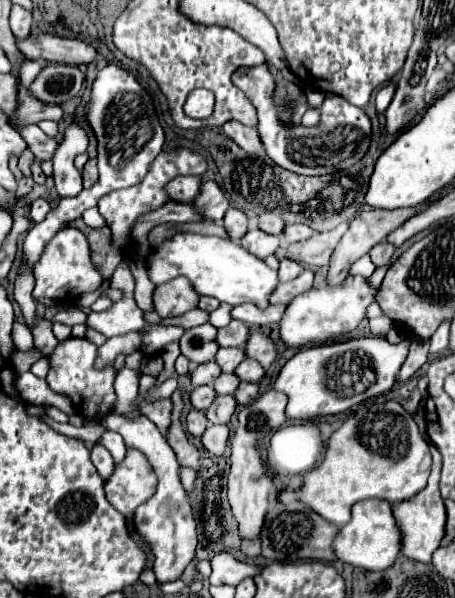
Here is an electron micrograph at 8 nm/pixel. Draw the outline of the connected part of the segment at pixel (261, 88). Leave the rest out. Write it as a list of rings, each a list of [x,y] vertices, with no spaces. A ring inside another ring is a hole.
[[[268,65],[236,69],[232,83],[242,89],[258,111],[258,131],[268,157],[280,167],[298,175],[324,175],[344,171],[356,165],[368,151],[372,139],[372,123],[364,109],[358,109],[342,97],[326,97],[320,111],[322,121],[316,127],[282,127],[280,109],[274,107],[274,97],[268,97]]]

